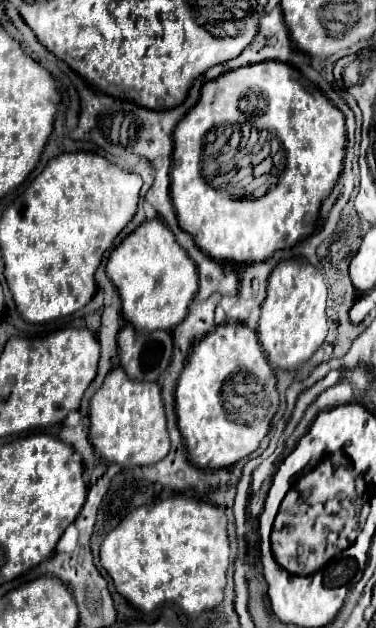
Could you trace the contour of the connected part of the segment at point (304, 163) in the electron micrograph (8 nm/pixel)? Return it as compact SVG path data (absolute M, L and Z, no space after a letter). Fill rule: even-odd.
M269 60L269 62L259 62L259 64L251 64L251 66L243 66L243 68L237 68L237 70L231 70L231 72L225 72L223 76L219 76L217 80L209 80L203 84L201 88L201 98L199 102L189 110L189 114L177 124L175 132L173 132L173 142L175 142L175 148L173 148L173 170L171 170L171 198L173 198L173 206L175 206L175 212L177 212L177 218L179 218L179 226L193 236L197 248L201 248L201 252L207 252L207 256L215 258L215 260L233 260L233 262L239 262L239 264L255 264L255 262L263 262L267 260L273 252L277 250L285 250L285 248L293 248L295 244L299 244L315 226L315 216L321 208L321 202L327 198L327 194L333 190L333 186L337 184L339 180L339 174L343 170L343 158L345 158L345 116L343 112L331 104L331 100L313 84L309 82L299 70L295 70L293 66L285 64L285 62L277 62L277 60ZM249 122L251 126L255 128L275 128L275 142L277 146L273 146L273 166L279 170L279 178L277 182L261 196L261 198L233 198L231 194L225 194L225 192L215 192L215 188L211 188L205 180L203 180L203 174L199 172L199 160L203 156L203 136L207 136L207 132L211 128L217 128L219 124L245 124Z

